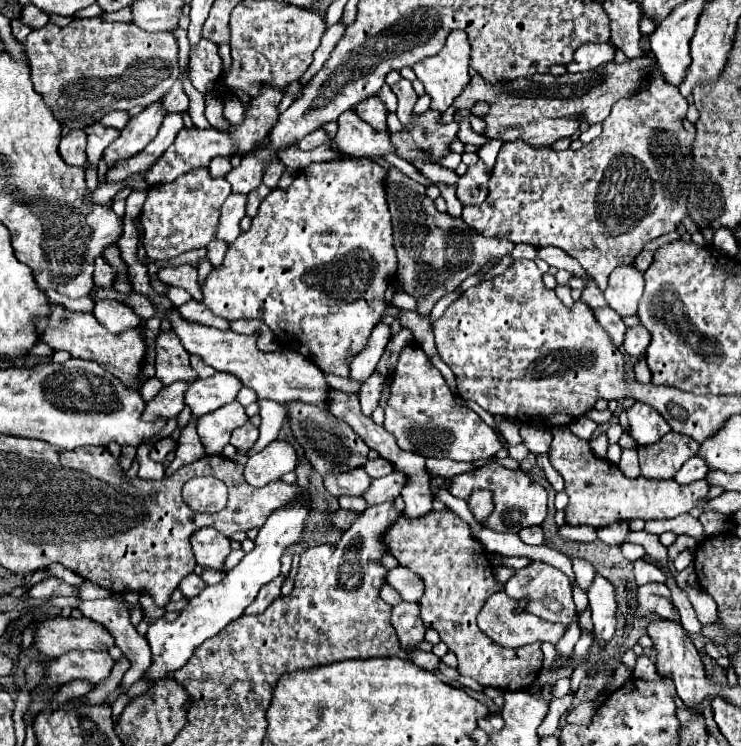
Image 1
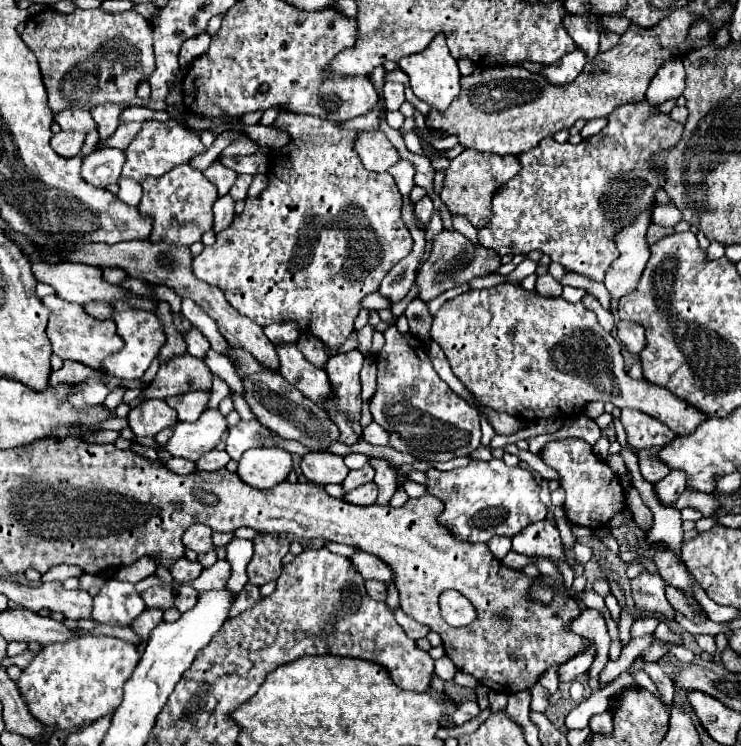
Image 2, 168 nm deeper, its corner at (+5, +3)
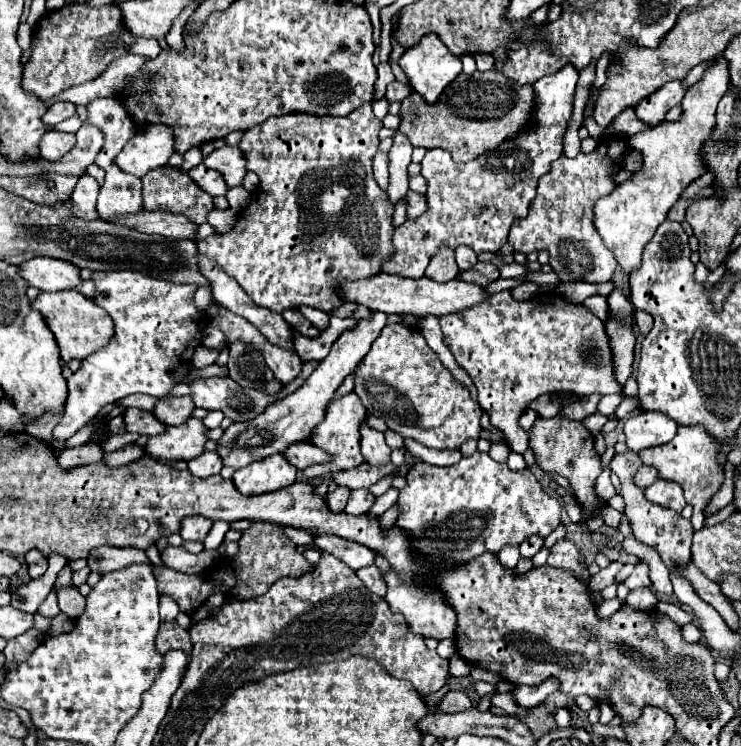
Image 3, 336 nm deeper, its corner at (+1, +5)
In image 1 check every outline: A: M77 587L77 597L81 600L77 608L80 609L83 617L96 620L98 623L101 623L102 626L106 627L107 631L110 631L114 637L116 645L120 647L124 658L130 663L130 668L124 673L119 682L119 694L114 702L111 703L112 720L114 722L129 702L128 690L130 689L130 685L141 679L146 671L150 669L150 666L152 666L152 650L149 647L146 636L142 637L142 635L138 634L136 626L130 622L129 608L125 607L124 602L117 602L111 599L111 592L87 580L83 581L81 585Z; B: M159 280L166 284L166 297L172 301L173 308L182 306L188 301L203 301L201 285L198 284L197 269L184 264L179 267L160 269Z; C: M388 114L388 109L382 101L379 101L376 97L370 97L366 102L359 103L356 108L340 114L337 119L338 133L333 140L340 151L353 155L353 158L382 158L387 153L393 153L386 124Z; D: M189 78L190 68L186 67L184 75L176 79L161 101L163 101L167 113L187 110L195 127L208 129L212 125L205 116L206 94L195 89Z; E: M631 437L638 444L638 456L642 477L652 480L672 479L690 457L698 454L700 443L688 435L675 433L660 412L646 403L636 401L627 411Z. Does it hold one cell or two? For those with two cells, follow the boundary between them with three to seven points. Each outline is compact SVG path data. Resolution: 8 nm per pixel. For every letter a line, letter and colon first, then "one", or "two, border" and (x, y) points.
A: two, border (110, 597), (95, 598), (81, 600)
B: two, border (166, 284), (181, 286), (193, 299)
C: two, border (355, 108), (355, 112), (375, 130), (386, 130)
D: two, border (188, 78), (181, 83), (188, 98), (187, 109)
E: two, border (670, 431), (666, 432), (656, 442), (638, 446)

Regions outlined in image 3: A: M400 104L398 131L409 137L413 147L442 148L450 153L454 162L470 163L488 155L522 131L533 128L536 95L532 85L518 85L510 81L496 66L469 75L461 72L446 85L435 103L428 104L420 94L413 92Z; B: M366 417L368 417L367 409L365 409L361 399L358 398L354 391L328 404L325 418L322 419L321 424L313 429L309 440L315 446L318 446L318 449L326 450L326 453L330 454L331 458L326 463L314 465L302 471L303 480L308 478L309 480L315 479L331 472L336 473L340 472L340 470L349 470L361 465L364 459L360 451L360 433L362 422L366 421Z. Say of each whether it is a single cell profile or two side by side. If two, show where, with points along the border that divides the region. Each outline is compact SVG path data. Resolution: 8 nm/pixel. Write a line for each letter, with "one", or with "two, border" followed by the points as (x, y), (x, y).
A: one
B: one

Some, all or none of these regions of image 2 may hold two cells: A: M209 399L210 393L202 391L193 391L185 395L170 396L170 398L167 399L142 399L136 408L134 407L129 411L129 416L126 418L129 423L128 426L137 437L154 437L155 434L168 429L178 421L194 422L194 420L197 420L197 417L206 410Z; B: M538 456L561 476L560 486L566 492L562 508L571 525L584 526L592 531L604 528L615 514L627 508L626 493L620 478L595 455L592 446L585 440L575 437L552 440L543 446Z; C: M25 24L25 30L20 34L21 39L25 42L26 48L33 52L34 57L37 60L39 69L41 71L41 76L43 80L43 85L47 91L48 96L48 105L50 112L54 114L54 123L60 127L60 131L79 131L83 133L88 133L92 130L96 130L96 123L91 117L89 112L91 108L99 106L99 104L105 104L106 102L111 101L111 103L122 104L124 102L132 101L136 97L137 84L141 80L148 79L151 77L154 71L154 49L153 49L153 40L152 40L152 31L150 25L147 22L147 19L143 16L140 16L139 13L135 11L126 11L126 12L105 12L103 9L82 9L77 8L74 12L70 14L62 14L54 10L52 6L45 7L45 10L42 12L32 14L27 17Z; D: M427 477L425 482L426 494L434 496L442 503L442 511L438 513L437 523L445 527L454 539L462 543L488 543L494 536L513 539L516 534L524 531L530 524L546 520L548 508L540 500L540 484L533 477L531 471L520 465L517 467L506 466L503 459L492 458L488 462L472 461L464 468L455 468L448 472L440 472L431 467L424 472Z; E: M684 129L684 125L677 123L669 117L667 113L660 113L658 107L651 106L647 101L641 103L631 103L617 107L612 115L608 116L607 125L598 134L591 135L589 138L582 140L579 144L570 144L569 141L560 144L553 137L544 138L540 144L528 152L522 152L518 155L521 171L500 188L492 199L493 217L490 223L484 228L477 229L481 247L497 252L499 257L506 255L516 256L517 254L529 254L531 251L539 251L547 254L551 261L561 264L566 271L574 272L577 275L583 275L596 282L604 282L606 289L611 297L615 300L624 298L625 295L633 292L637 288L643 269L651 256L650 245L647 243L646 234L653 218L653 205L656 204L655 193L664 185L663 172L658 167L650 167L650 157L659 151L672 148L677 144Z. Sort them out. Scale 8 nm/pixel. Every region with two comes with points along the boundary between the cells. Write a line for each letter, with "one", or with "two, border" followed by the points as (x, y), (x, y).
A: two, border (163, 400), (176, 411), (178, 420)
B: one
C: two, border (88, 111), (85, 108), (65, 108), (54, 114)
D: one
E: two, border (652, 208), (641, 211), (612, 238), (617, 256), (608, 266), (603, 276), (604, 281)

